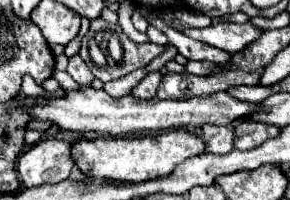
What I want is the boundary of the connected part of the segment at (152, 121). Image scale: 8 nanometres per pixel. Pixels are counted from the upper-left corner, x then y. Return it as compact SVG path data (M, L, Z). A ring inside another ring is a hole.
M92 86L84 90L70 90L60 98L48 98L44 104L20 104L18 108L26 110L30 118L34 120L50 120L60 130L72 130L78 134L84 132L98 132L98 134L110 134L110 136L122 136L130 132L140 130L164 130L164 128L196 128L202 124L230 124L244 114L252 114L258 106L240 102L226 92L212 94L212 96L200 96L190 100L138 100L134 96L124 98L112 98L104 90L96 90Z

